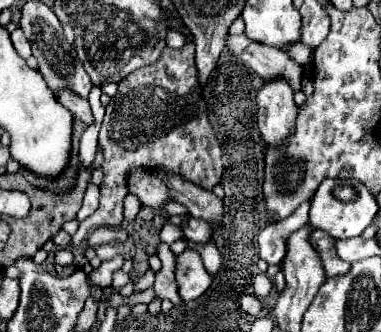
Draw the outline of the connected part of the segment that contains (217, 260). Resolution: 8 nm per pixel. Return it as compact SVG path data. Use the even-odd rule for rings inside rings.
M187 240L187 247L197 251L209 274L215 275L223 264L223 257L216 244L211 241L206 244L197 244Z

